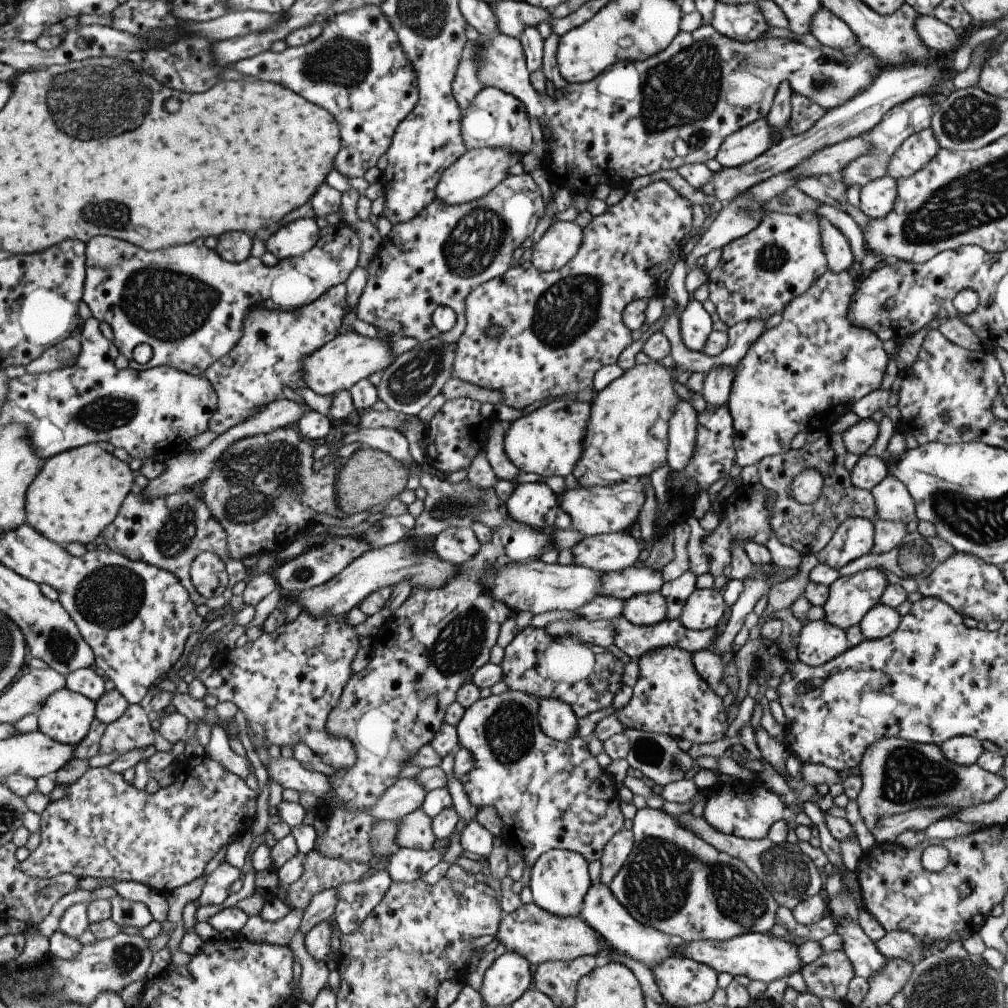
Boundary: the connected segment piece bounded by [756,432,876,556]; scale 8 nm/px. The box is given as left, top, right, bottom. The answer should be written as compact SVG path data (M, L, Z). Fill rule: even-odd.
M824 432L815 441L805 441L799 449L789 449L778 455L763 457L756 464L759 484L776 495L771 516L768 518L770 530L781 544L793 547L801 556L806 552L815 554L821 550L829 542L837 525L847 517L863 517L871 522L876 520L872 494L853 486L850 471L843 467L845 453L842 436L839 433L831 436ZM803 468L818 470L824 478L819 498L809 505L795 502L787 495L789 483Z

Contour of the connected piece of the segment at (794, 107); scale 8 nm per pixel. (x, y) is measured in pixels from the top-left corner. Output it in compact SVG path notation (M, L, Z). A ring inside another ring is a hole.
M792 93L790 96L790 107L789 135L798 135L809 130L829 110L799 93Z

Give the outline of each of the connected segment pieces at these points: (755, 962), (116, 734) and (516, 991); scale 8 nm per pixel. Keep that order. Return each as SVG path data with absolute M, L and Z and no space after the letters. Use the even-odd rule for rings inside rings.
M748 932L740 934L723 943L709 941L691 941L680 948L683 957L705 963L713 968L716 973L728 972L731 976L747 976L749 980L762 980L771 982L773 979L786 980L792 972L799 971L803 966L797 954L797 946L771 936L769 933Z
M139 703L127 705L125 712L105 725L100 738L100 752L117 752L121 756L133 749L151 750L153 730L146 718L146 713Z
M505 951L484 971L478 993L487 1007L509 1006L531 988L530 962L515 951Z

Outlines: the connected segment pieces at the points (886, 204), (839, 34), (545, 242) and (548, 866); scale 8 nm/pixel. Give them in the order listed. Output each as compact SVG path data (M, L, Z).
M885 175L864 184L860 189L859 210L869 219L885 216L892 207L896 195L896 182Z
M823 7L812 14L808 32L817 39L821 47L836 49L856 42L856 36L845 22Z
M556 221L533 243L530 263L539 272L558 271L578 251L582 230L573 221Z
M551 849L540 854L530 866L529 885L532 902L541 910L560 917L579 916L581 901L591 884L588 862L576 852Z

